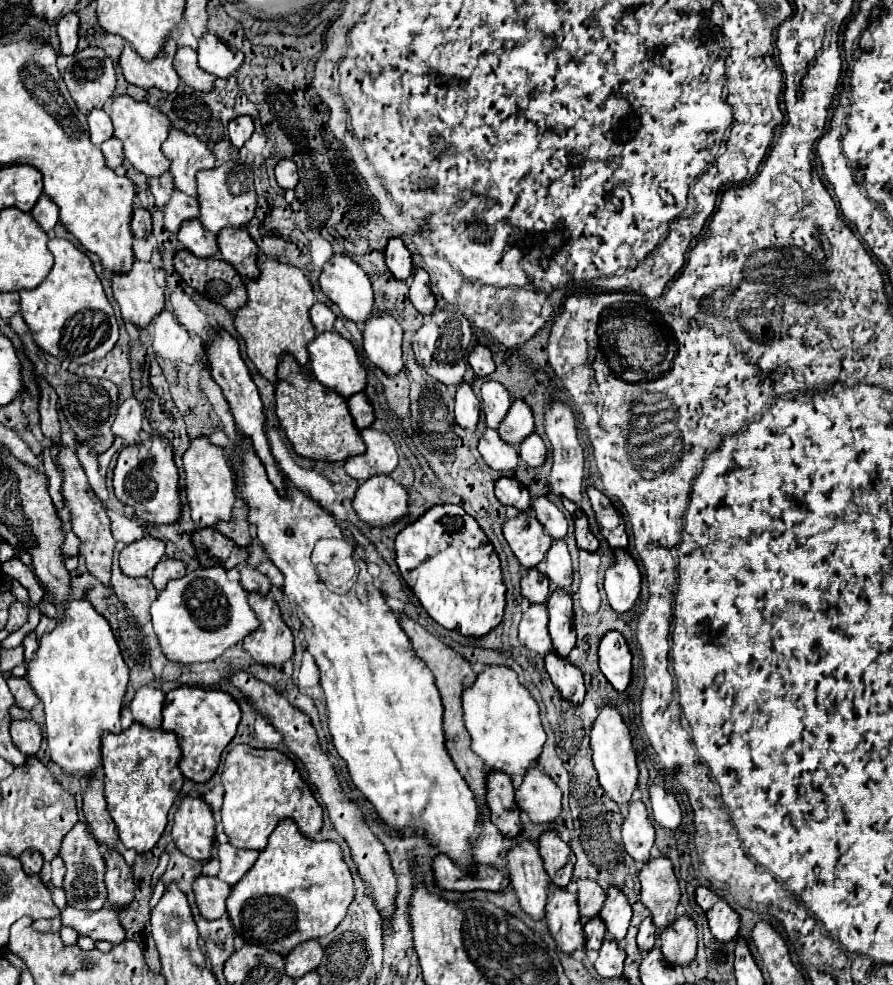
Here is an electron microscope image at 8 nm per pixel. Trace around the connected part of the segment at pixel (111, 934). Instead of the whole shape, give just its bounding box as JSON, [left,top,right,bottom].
[60,906,124,944]

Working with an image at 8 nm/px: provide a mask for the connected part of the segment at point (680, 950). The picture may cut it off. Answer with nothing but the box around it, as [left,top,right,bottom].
[660,916,696,966]

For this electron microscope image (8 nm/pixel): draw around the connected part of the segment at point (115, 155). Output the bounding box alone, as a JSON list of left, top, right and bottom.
[100,138,124,168]

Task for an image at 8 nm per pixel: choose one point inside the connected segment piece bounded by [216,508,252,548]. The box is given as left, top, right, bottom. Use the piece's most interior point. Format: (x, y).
(236, 529)

